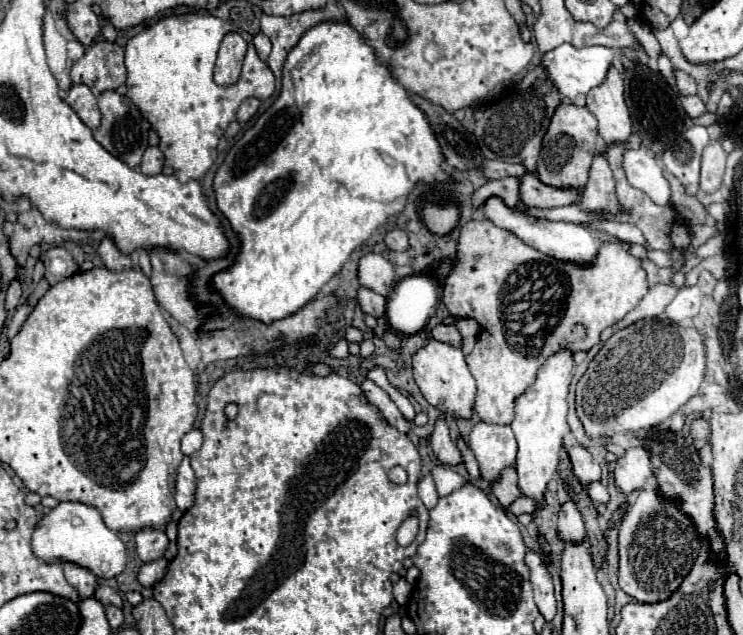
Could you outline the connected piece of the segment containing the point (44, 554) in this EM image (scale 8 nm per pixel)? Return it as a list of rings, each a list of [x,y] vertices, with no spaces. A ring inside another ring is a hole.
[[[61,502],[57,508],[45,514],[33,534],[31,546],[39,560],[45,560],[45,562],[73,560],[75,564],[89,568],[99,578],[115,578],[117,574],[123,572],[127,562],[125,546],[119,540],[117,532],[109,530],[103,524],[101,514],[93,506],[87,506],[81,502]],[[103,562],[105,562],[105,574],[101,566]]]

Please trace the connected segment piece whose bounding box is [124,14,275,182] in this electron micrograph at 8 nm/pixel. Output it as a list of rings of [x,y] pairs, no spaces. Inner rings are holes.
[[[179,14],[179,16],[167,16],[161,18],[157,24],[145,28],[137,36],[133,36],[125,45],[124,64],[127,70],[127,97],[139,110],[141,114],[149,120],[151,128],[159,136],[159,148],[165,156],[165,164],[175,170],[177,180],[187,182],[191,178],[201,180],[203,174],[213,166],[217,158],[217,142],[225,134],[225,128],[229,122],[233,122],[239,106],[247,98],[257,98],[257,100],[267,100],[275,92],[275,76],[271,68],[259,60],[255,46],[253,46],[253,36],[247,34],[245,30],[233,28],[229,22],[209,16],[209,14]],[[237,30],[245,42],[249,44],[247,56],[243,62],[241,76],[235,84],[231,86],[217,86],[213,80],[213,66],[215,66],[215,56],[219,50],[219,44],[227,32]]]

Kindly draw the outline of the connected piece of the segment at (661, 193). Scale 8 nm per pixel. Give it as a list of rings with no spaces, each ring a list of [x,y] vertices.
[[[647,148],[625,150],[623,152],[623,170],[631,186],[643,190],[655,204],[667,206],[671,188],[669,182],[663,178],[661,162]]]

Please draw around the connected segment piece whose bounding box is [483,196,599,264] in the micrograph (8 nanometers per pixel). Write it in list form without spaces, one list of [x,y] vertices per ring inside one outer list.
[[[491,196],[485,200],[483,204],[483,214],[485,218],[489,218],[495,226],[513,232],[519,240],[523,240],[525,244],[529,244],[531,248],[553,256],[557,260],[569,260],[575,264],[589,264],[589,260],[593,260],[593,256],[597,254],[597,238],[593,236],[593,232],[589,232],[587,228],[579,226],[579,224],[571,224],[571,222],[551,222],[545,218],[535,218],[529,216],[527,208],[509,208],[505,206],[505,202],[499,196]]]

